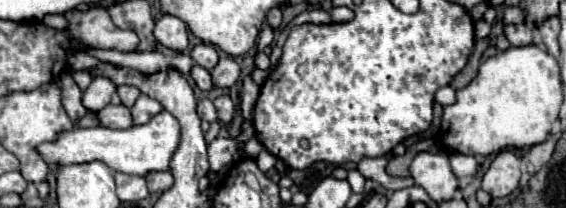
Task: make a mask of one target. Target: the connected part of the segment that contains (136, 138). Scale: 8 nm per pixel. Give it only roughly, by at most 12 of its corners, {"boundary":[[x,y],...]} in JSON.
{"boundary":[[180,125],[62,131],[38,145],[50,165],[102,161],[112,171],[168,171]]}

